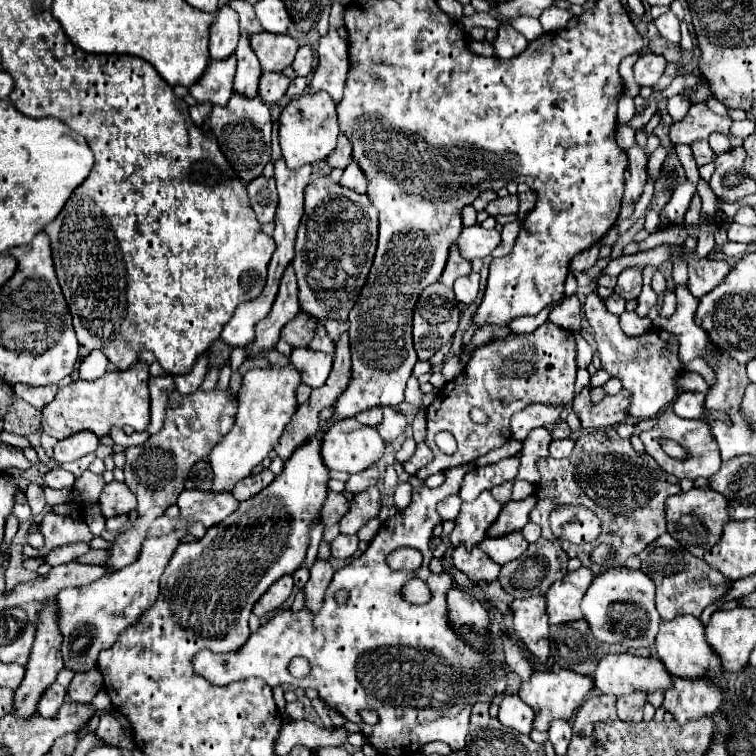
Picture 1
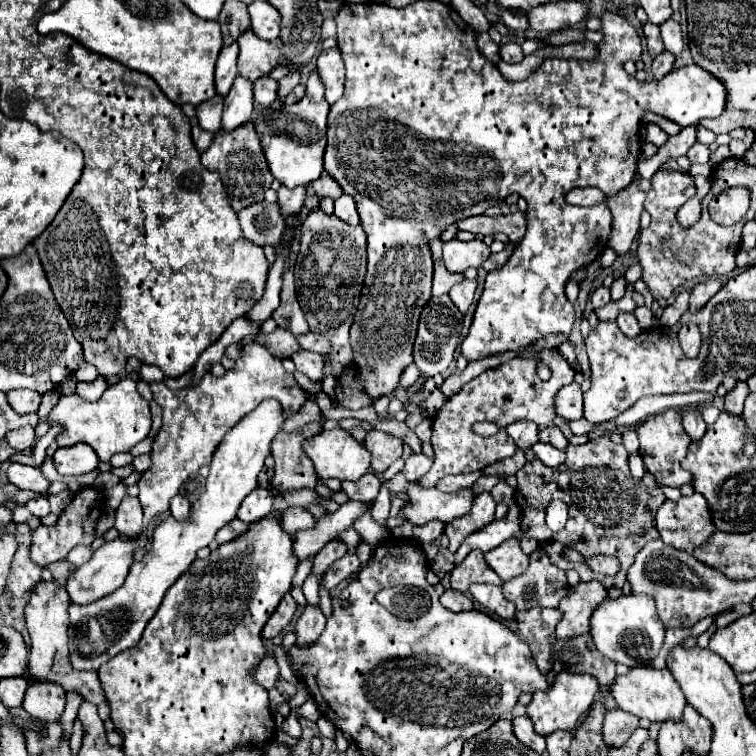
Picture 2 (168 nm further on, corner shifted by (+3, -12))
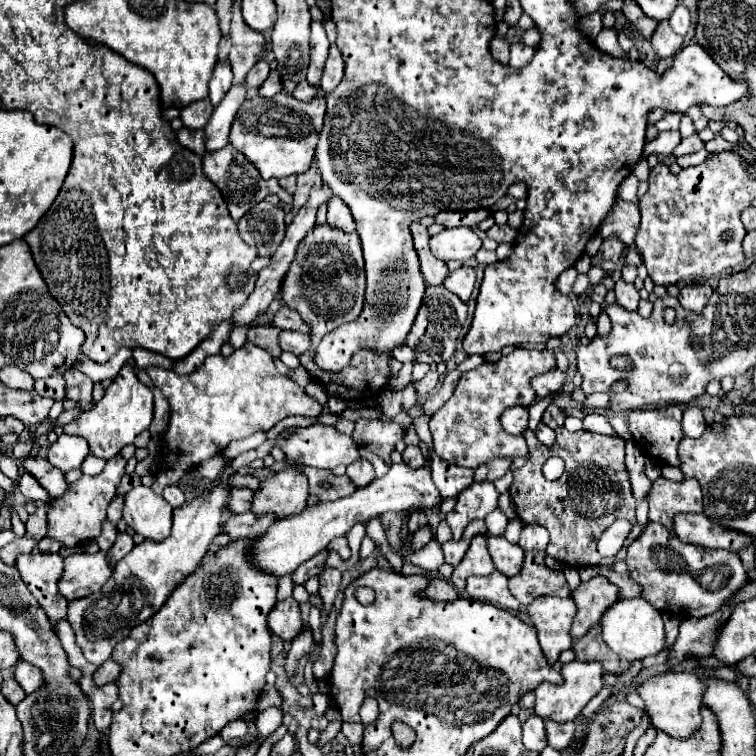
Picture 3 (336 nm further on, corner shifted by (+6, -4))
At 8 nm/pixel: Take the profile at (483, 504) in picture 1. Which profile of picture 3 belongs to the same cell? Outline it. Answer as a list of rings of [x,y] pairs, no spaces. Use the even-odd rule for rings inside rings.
[[[474,482],[460,496],[456,506],[446,514],[454,540],[460,540],[464,528],[472,520],[484,520],[498,506],[498,492],[492,482]]]

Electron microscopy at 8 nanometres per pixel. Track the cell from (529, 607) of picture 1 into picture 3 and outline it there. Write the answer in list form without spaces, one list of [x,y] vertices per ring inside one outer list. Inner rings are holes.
[[[540,596],[526,606],[532,626],[538,632],[542,652],[550,664],[554,664],[562,650],[572,646],[568,634],[572,618],[576,614],[576,604],[572,598],[548,598]]]

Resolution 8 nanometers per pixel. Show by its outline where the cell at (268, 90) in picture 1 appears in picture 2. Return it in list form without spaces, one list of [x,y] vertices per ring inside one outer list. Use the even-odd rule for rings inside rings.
[[[263,76],[259,78],[255,84],[253,84],[253,96],[255,96],[255,102],[261,104],[261,106],[271,106],[275,100],[277,100],[277,82],[269,76]]]

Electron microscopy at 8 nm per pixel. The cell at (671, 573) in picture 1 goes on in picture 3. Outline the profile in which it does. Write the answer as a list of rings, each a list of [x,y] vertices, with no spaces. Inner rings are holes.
[[[648,524],[646,530],[628,546],[628,574],[642,588],[642,596],[660,612],[676,618],[702,618],[716,612],[738,588],[748,584],[748,574],[734,552],[708,550],[684,544],[662,524]]]

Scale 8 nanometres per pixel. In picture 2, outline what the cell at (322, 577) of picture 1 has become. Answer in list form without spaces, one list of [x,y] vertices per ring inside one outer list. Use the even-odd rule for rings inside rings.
[[[305,606],[305,612],[301,614],[301,618],[295,624],[295,634],[297,634],[297,646],[299,648],[307,648],[309,644],[313,644],[323,628],[325,628],[325,616],[321,612],[319,606]]]

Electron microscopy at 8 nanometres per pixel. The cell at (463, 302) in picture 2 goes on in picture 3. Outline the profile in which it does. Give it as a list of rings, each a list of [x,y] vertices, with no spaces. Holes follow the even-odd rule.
[[[462,266],[462,268],[454,270],[454,272],[450,272],[450,276],[448,276],[448,280],[444,282],[444,286],[446,286],[450,292],[454,292],[460,300],[468,302],[472,290],[474,290],[474,282],[476,282],[476,272],[474,272],[474,268],[472,268],[472,266]]]

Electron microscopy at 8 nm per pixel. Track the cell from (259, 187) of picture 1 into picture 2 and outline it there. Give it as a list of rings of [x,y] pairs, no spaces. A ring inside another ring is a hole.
[[[259,202],[241,210],[239,222],[245,238],[261,248],[277,248],[277,244],[281,242],[281,234],[285,230],[285,220],[279,212],[279,206],[269,202]]]

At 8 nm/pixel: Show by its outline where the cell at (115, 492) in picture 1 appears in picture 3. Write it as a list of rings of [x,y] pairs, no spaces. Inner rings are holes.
[[[136,486],[124,496],[124,522],[144,538],[162,540],[172,526],[172,508],[148,486]]]

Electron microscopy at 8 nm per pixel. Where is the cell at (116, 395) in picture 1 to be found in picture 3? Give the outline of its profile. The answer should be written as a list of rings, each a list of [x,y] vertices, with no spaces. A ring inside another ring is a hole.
[[[124,366],[114,382],[106,388],[100,402],[96,402],[90,410],[82,412],[78,418],[74,418],[70,424],[64,426],[66,434],[82,436],[90,444],[90,452],[94,456],[100,456],[104,460],[114,458],[126,444],[132,444],[134,438],[144,432],[152,422],[152,390],[144,386],[138,378],[132,366]]]

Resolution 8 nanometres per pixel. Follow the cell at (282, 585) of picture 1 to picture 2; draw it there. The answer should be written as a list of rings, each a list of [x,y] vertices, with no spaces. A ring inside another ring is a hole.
[[[287,594],[283,600],[281,600],[281,604],[277,606],[277,610],[275,610],[275,614],[269,618],[269,622],[265,624],[265,628],[263,628],[263,638],[275,638],[277,634],[281,634],[289,624],[291,624],[291,620],[293,620],[293,616],[295,616],[295,610],[297,610],[297,604],[295,604],[295,600],[291,598],[291,594]]]

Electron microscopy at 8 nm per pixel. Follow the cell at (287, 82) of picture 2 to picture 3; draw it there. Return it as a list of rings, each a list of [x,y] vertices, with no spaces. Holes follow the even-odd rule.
[[[270,70],[270,76],[268,76],[268,80],[266,80],[266,82],[260,86],[260,96],[264,96],[264,98],[270,98],[270,96],[278,94],[282,88],[284,88],[284,86],[282,86],[282,78],[280,78],[278,70]]]

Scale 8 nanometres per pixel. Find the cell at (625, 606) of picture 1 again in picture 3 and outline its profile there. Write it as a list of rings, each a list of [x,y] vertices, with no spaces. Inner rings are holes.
[[[618,598],[600,618],[604,642],[624,660],[642,660],[662,652],[664,646],[664,622],[662,614],[644,598]]]

